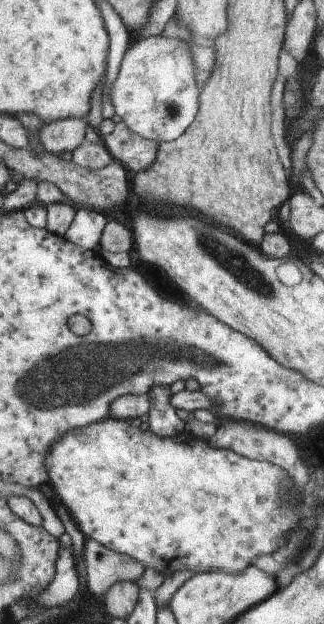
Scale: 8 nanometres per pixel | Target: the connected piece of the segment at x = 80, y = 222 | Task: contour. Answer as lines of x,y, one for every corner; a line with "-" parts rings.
80,208
64,237
83,249
98,252
101,249
101,240
109,222
104,214
100,214
94,209

